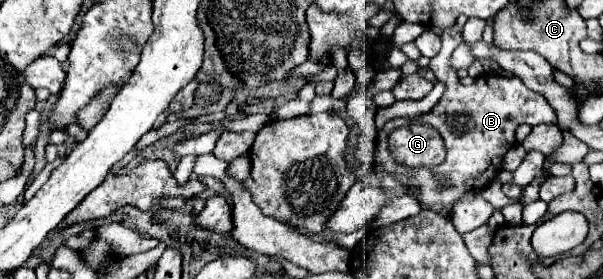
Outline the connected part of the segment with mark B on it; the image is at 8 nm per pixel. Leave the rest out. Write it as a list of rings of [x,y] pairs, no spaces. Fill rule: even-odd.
[[[449,28],[441,32],[441,50],[431,60],[429,68],[435,72],[437,80],[443,82],[445,94],[435,104],[435,108],[417,120],[423,124],[431,124],[439,130],[441,138],[447,146],[447,158],[435,168],[403,168],[397,166],[387,150],[387,134],[393,128],[407,124],[407,118],[393,118],[377,132],[375,146],[375,174],[381,178],[381,186],[391,196],[413,196],[423,210],[441,212],[447,210],[451,214],[453,204],[459,202],[463,194],[469,190],[483,190],[501,174],[503,156],[515,144],[515,130],[519,124],[555,124],[555,110],[543,100],[543,96],[531,92],[517,76],[497,76],[497,74],[481,74],[473,84],[465,86],[457,78],[457,70],[451,66],[453,51],[463,42],[463,34],[457,28]],[[389,176],[389,178],[383,178]],[[445,176],[453,184],[451,188],[439,188],[437,180]],[[421,184],[421,190],[417,188]]]

